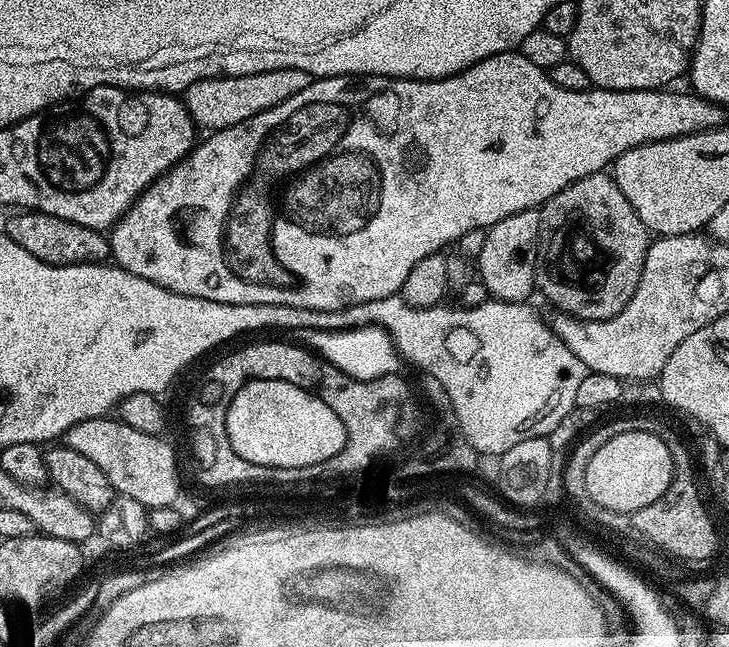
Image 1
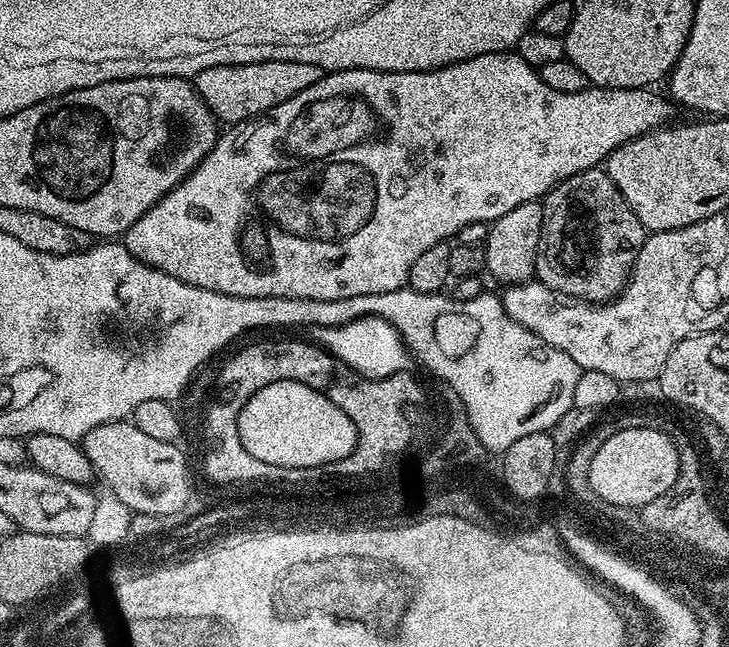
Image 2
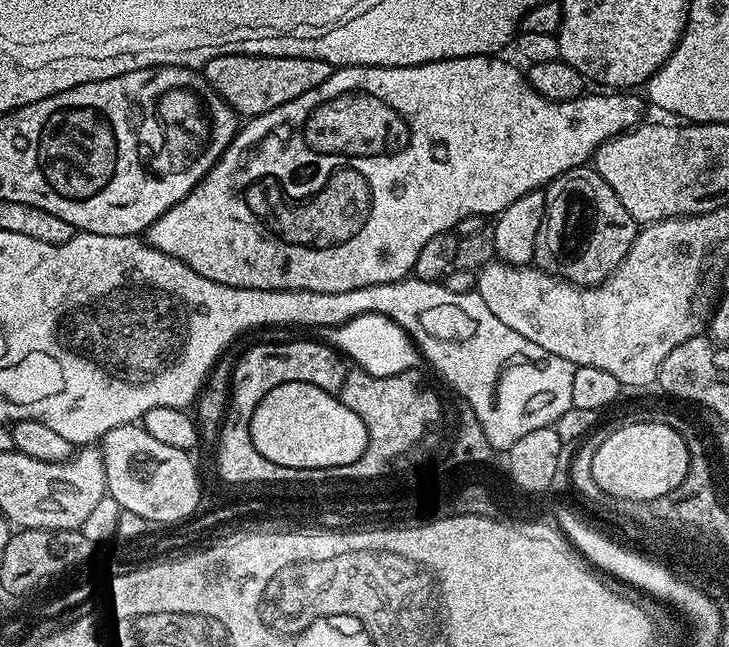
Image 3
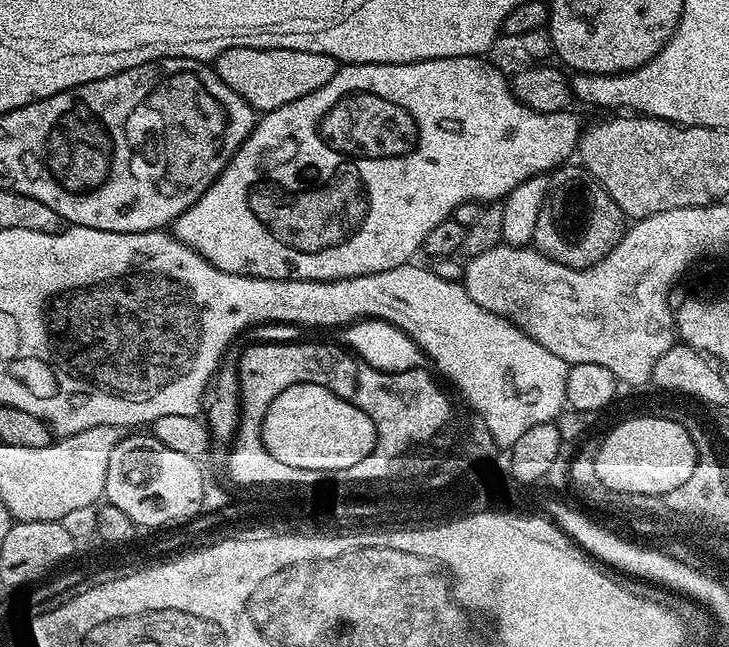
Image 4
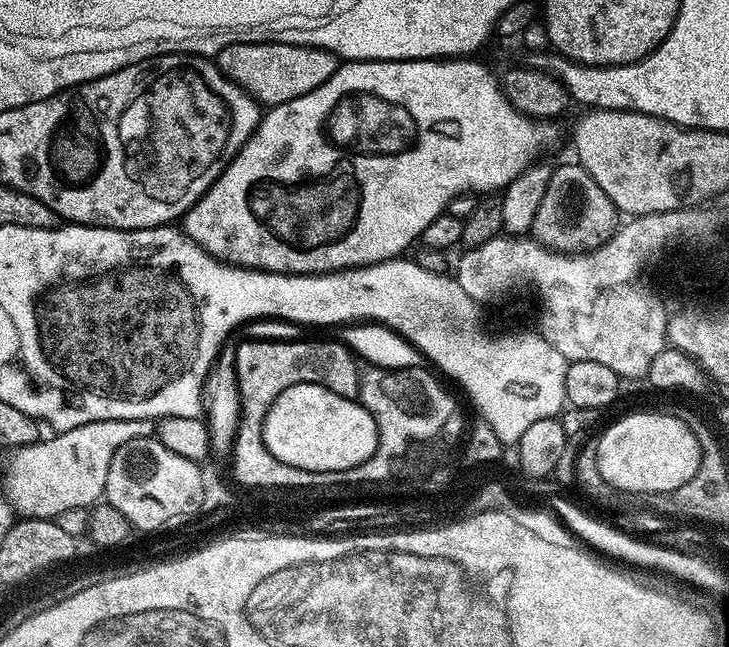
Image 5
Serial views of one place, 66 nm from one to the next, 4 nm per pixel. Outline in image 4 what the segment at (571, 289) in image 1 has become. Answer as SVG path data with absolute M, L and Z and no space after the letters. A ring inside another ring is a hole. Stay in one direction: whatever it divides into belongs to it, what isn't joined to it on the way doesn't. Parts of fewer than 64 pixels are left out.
M561 166L548 176L546 198L538 210L532 244L535 251L571 268L597 264L626 231L624 212L608 191L582 166ZM625 223L625 224L624 224Z

